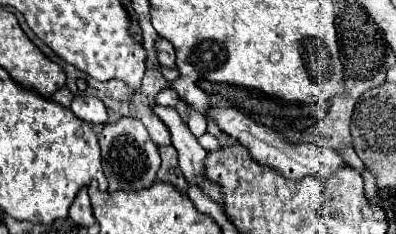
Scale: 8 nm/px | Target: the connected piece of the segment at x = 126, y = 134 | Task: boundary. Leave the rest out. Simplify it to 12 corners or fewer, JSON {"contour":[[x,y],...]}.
{"contour":[[137,118],[101,132],[109,192],[149,188],[159,146]]}

